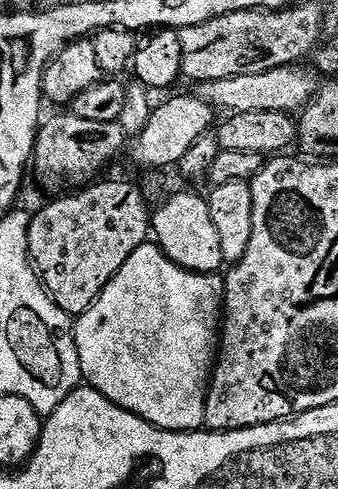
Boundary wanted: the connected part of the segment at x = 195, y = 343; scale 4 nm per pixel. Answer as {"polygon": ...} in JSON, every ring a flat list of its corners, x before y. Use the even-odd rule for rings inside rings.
{"polygon":[[147,241,128,257,120,271,106,284,104,291,74,321,74,338,76,351,80,355,80,367,85,384,89,388,100,391,112,403,121,409,135,413,140,419,152,423,158,429,170,429,173,433,193,433,201,430,206,424,206,393,209,389,211,376,214,372,214,363,220,348,220,324,225,302,225,278,218,273,194,273,178,264,172,263,159,246,152,241]]}

